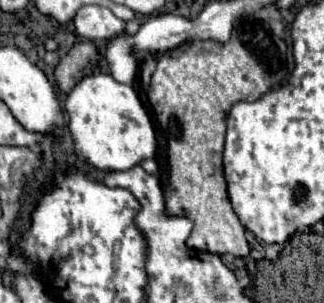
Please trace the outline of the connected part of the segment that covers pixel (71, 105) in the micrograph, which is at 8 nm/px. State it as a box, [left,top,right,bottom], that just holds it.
[65,73,155,171]

